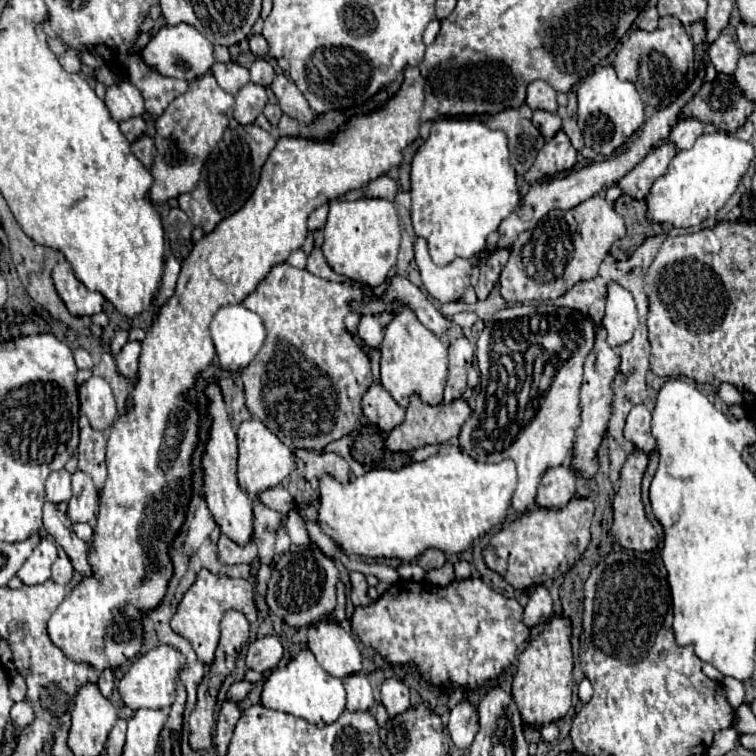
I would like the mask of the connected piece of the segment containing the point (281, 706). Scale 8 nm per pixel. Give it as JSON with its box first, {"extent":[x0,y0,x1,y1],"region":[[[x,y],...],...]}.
{"extent":[261,649,345,727],"region":[[[309,649],[299,651],[287,665],[277,667],[271,671],[269,679],[263,685],[261,693],[261,703],[267,709],[289,713],[301,719],[307,719],[309,723],[323,727],[331,725],[333,721],[339,719],[339,715],[345,709],[345,685],[343,679],[329,675],[315,659],[315,655]]]}

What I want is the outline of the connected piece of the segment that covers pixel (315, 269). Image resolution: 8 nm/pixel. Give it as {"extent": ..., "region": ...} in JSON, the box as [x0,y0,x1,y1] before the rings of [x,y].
{"extent":[307,247,351,283],"region":[[[315,247],[315,249],[311,251],[311,255],[307,257],[307,271],[313,273],[313,275],[317,275],[317,277],[323,277],[323,279],[341,281],[341,283],[351,283],[351,281],[347,281],[345,277],[341,277],[341,275],[337,275],[337,273],[331,271],[331,267],[327,265],[327,261],[323,259],[321,249],[317,249],[317,247]]]}

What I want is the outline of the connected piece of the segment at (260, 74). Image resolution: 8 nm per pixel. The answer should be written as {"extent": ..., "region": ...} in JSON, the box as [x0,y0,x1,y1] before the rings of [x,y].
{"extent":[249,59,275,87],"region":[[[257,59],[249,71],[251,71],[251,81],[263,87],[269,87],[275,77],[275,71],[267,59]]]}

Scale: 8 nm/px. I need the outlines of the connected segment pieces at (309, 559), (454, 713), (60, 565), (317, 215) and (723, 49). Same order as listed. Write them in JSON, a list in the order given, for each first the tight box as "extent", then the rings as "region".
[{"extent":[267,543,339,629],"region":[[[309,543],[305,547],[293,547],[285,551],[275,563],[273,577],[267,589],[267,605],[289,627],[297,627],[297,629],[307,627],[333,613],[337,605],[335,599],[337,581],[339,581],[339,573],[333,559],[323,555],[315,543]]]},{"extent":[447,699,479,749],"region":[[[463,699],[451,709],[451,719],[447,725],[447,731],[451,735],[451,741],[459,749],[469,749],[475,741],[475,735],[479,731],[479,717],[477,709],[471,701]]]},{"extent":[51,553,73,585],"region":[[[61,553],[51,567],[51,579],[59,585],[67,585],[71,581],[71,577],[73,577],[73,565],[71,565],[69,557]]]},{"extent":[309,203,329,231],"region":[[[327,203],[321,205],[319,209],[315,209],[315,211],[309,215],[309,231],[315,231],[315,229],[323,227],[325,221],[327,221],[327,213],[329,213],[329,205],[327,205]]]},{"extent":[709,33,739,75],"region":[[[721,33],[719,39],[709,47],[709,57],[711,57],[711,63],[715,65],[715,69],[719,73],[727,73],[731,75],[737,67],[737,61],[739,61],[739,47],[735,43],[735,39],[727,33]]]}]

